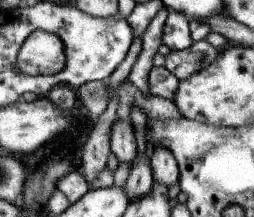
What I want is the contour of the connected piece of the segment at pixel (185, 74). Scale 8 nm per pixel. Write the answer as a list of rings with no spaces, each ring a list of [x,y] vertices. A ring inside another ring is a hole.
[[[205,40],[192,41],[189,48],[170,51],[165,58],[164,68],[177,78],[178,81],[189,78],[191,74],[207,68],[220,51],[210,46]]]

